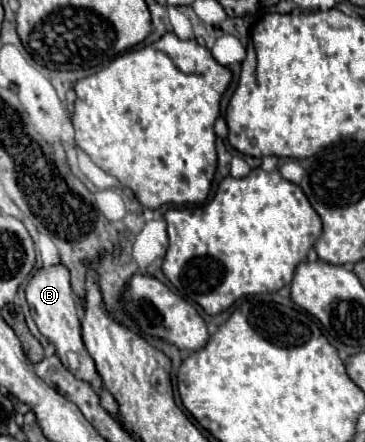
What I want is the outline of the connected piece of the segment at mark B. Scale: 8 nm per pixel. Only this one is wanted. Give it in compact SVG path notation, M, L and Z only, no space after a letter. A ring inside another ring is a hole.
M55 265L51 269L39 269L33 279L29 281L27 289L27 301L31 307L31 315L35 325L39 327L41 335L47 337L55 349L57 349L57 357L61 359L61 363L81 381L91 383L97 391L103 387L103 381L95 369L93 359L89 357L89 353L85 351L83 339L81 339L81 321L75 309L75 301L71 297L71 285L69 285L69 271L65 265ZM71 359L77 359L79 365L73 365Z

